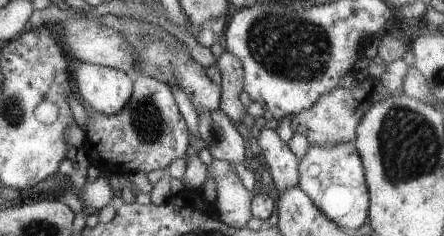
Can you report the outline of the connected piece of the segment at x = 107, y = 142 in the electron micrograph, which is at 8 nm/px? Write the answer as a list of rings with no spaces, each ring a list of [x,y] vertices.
[[[148,74],[135,78],[130,102],[115,115],[90,112],[88,131],[83,149],[90,164],[104,171],[124,176],[133,172],[155,177],[167,170],[176,158],[189,153],[188,128],[180,113],[168,84]]]

